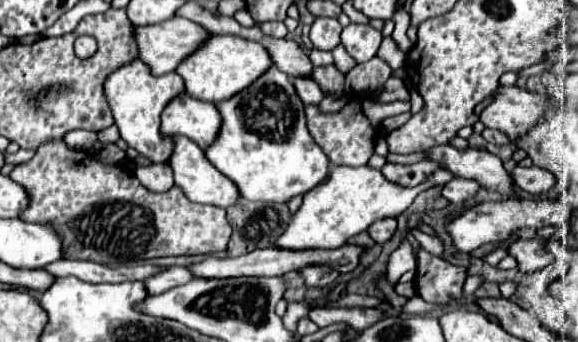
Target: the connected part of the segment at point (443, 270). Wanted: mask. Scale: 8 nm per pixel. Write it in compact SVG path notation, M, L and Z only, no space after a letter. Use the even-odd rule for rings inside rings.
M428 251L418 253L418 273L416 273L416 293L428 301L446 305L452 299L464 295L462 287L466 281L464 267L452 267L442 257L430 255Z

